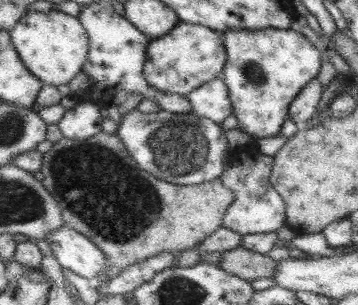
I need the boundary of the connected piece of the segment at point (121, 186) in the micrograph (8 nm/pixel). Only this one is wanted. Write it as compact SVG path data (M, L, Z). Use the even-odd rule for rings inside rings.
M103 131L83 140L62 138L42 157L41 183L61 209L61 219L95 243L106 257L107 268L99 274L99 278L93 284L97 282L103 285L115 275L119 275L125 267L141 263L158 253L180 253L195 248L222 226L227 207L234 199L231 191L223 187L220 178L197 186L181 186L149 175L147 171L137 167L137 163L129 156L119 137Z

